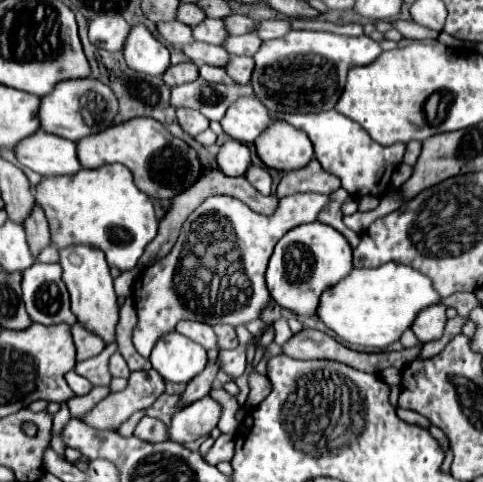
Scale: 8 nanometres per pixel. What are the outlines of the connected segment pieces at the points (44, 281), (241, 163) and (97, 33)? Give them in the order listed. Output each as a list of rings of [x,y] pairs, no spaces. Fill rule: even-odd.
[[[34,262],[22,272],[22,298],[32,322],[40,324],[74,324],[70,296],[62,282],[60,264]]]
[[[228,140],[220,146],[216,160],[226,176],[242,176],[250,166],[250,150],[242,142]]]
[[[100,14],[90,22],[90,42],[98,48],[118,52],[124,48],[124,38],[128,38],[128,22],[120,14]]]

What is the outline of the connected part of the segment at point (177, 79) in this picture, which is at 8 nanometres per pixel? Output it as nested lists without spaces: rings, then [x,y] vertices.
[[[184,62],[184,64],[170,66],[164,72],[164,82],[168,86],[178,86],[178,84],[184,84],[184,82],[192,82],[196,78],[198,78],[198,66],[192,64],[192,62]]]

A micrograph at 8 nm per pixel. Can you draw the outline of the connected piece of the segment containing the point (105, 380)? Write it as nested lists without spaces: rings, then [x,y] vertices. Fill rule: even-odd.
[[[110,344],[104,352],[100,352],[94,358],[88,358],[80,364],[76,364],[76,374],[88,378],[92,382],[92,386],[110,386],[112,374],[108,372],[108,360],[110,356],[116,352],[116,344]]]

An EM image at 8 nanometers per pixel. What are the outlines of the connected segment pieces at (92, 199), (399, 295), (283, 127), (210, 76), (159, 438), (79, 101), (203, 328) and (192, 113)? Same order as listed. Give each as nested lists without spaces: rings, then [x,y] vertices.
[[[108,164],[96,170],[80,168],[74,176],[60,176],[60,178],[44,178],[36,186],[36,202],[40,202],[52,234],[52,244],[60,248],[68,248],[74,244],[88,244],[92,248],[100,248],[108,266],[116,266],[118,270],[130,270],[136,266],[138,258],[142,256],[146,244],[154,240],[158,230],[158,218],[154,216],[154,206],[150,196],[146,196],[132,180],[132,174],[126,166]]]
[[[388,262],[380,268],[354,268],[348,278],[340,280],[340,284],[324,290],[316,314],[326,328],[336,332],[342,340],[384,350],[398,342],[422,308],[436,302],[440,302],[440,296],[424,274],[410,266]]]
[[[274,118],[272,126],[260,138],[256,138],[256,152],[260,160],[268,168],[276,170],[296,170],[306,166],[312,156],[312,142],[302,132],[290,126],[288,122],[280,122]]]
[[[208,64],[200,66],[200,76],[204,80],[208,80],[208,82],[214,82],[214,84],[220,84],[220,82],[224,82],[226,86],[232,84],[230,82],[230,76],[226,74],[226,70],[224,68],[218,68],[218,66],[208,66]]]
[[[144,416],[136,430],[134,430],[134,436],[144,440],[144,442],[166,442],[168,440],[168,426],[162,422],[162,420],[156,420],[156,418],[150,418],[150,416]]]
[[[88,76],[88,78],[58,82],[54,86],[52,94],[46,94],[40,98],[38,118],[40,118],[40,128],[44,132],[50,132],[60,138],[76,142],[84,136],[90,136],[98,130],[108,128],[112,124],[116,112],[118,112],[118,100],[112,94],[112,90],[106,84],[102,84],[100,80]]]
[[[184,320],[184,322],[178,322],[178,332],[184,334],[186,338],[198,342],[198,344],[204,346],[206,350],[216,348],[216,334],[214,334],[212,326],[208,326],[208,324],[200,324],[200,322]]]
[[[178,108],[176,110],[176,118],[180,128],[190,134],[190,136],[198,136],[200,132],[204,132],[208,128],[208,118],[204,118],[202,114],[198,114],[196,110],[188,110],[188,108]]]

